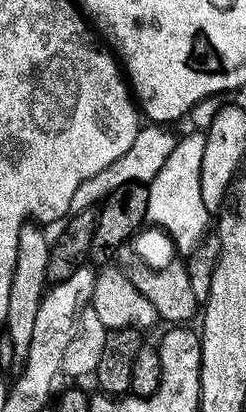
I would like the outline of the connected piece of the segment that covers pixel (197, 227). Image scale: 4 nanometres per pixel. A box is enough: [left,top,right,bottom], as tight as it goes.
[147,133,209,255]

